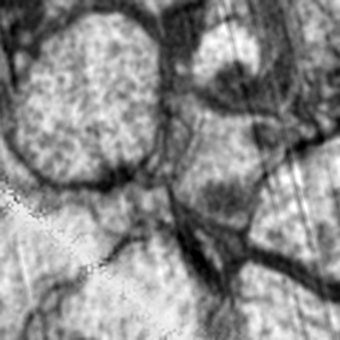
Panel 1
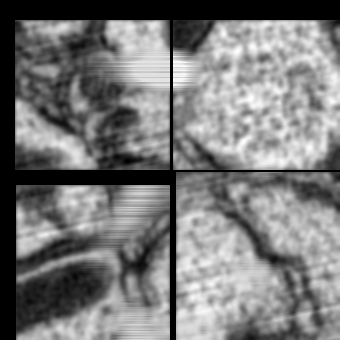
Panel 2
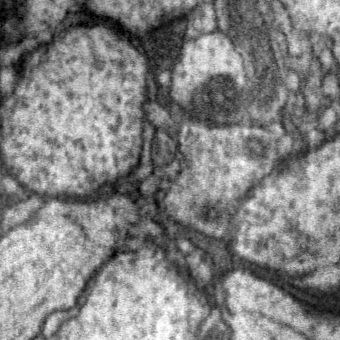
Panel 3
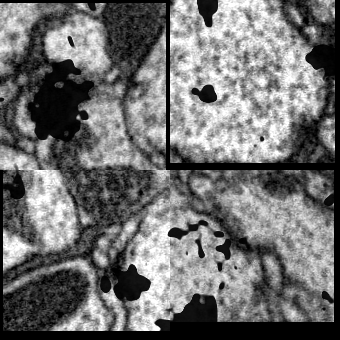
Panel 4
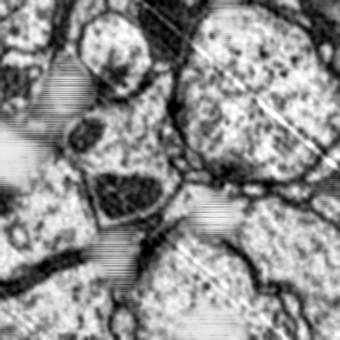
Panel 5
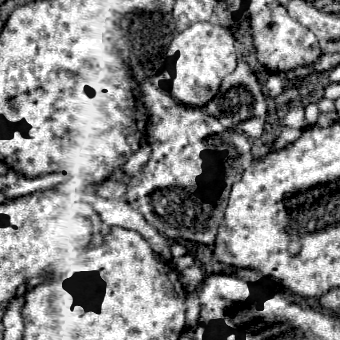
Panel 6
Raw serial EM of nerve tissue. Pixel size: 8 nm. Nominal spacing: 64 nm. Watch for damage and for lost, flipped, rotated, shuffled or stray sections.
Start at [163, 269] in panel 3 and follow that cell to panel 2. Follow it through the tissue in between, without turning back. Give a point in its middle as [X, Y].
[206, 295]

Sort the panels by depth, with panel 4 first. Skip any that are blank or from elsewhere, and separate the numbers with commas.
4, 2, 6, 5, 1, 3

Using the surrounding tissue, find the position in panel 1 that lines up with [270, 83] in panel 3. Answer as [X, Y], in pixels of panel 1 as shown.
[285, 72]

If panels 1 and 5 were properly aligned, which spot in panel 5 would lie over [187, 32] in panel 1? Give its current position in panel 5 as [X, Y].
[158, 27]

